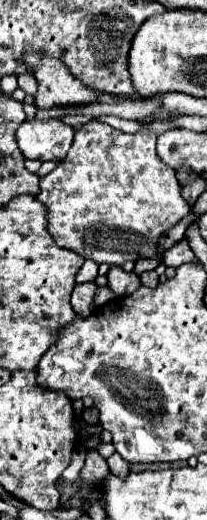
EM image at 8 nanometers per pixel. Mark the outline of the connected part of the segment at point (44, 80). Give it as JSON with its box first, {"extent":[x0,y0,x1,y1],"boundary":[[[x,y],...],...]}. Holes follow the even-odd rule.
{"extent":[24,53,110,109],"boundary":[[[30,53],[24,57],[26,65],[34,69],[38,81],[36,107],[50,109],[56,105],[88,105],[94,101],[110,99],[108,93],[92,91],[70,75],[64,63],[40,53]],[[28,59],[28,61],[26,61]]]}

